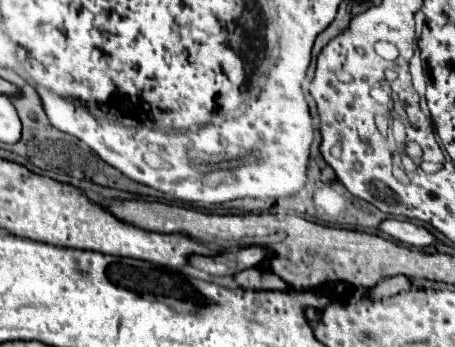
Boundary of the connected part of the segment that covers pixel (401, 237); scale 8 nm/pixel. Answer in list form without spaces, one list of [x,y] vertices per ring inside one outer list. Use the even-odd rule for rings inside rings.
[[[388,218],[380,224],[380,230],[384,234],[388,234],[390,238],[404,242],[408,246],[416,246],[416,248],[426,248],[430,244],[434,244],[434,234],[428,232],[424,226],[418,226],[410,220],[396,220],[396,218]]]

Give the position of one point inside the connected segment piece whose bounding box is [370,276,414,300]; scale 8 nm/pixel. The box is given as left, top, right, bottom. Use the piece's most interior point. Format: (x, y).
(392, 286)

